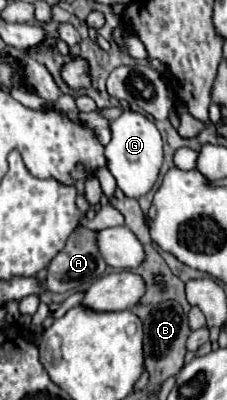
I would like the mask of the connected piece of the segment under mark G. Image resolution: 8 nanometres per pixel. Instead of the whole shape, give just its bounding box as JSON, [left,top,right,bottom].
[105,111,163,199]

